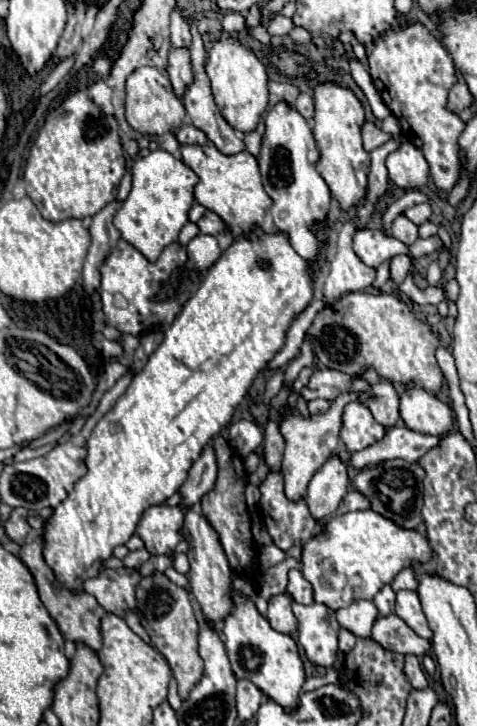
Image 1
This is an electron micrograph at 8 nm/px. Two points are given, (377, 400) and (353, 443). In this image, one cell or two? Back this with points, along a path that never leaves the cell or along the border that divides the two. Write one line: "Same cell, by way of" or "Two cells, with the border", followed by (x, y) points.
Two cells, with the border (361, 400), (361, 402), (370, 410), (370, 413), (372, 413), (374, 419), (378, 423), (380, 423), (380, 425), (384, 425), (384, 427), (387, 428)

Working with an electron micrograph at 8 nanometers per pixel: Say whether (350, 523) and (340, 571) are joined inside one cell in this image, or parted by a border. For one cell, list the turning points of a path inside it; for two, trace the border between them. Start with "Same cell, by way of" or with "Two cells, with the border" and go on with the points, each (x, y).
Same cell, by way of (348, 533), (335, 547)

